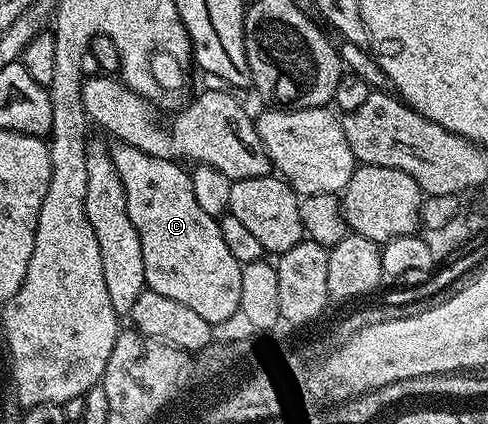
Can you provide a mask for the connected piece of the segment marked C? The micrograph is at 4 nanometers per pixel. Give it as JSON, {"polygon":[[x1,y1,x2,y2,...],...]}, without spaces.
{"polygon":[[122,142,114,146,116,148,110,149,109,155,125,186,129,218,133,218,133,226,137,226,137,234,141,238,146,287,157,294,165,294,165,298,173,298,173,302,189,306,189,310,201,314,201,318,205,318,205,322,213,326,225,322,233,313,240,311,243,265,233,258,232,252,225,246,219,229,220,221,201,210,201,205,193,194,190,171,182,163,145,154]]}

